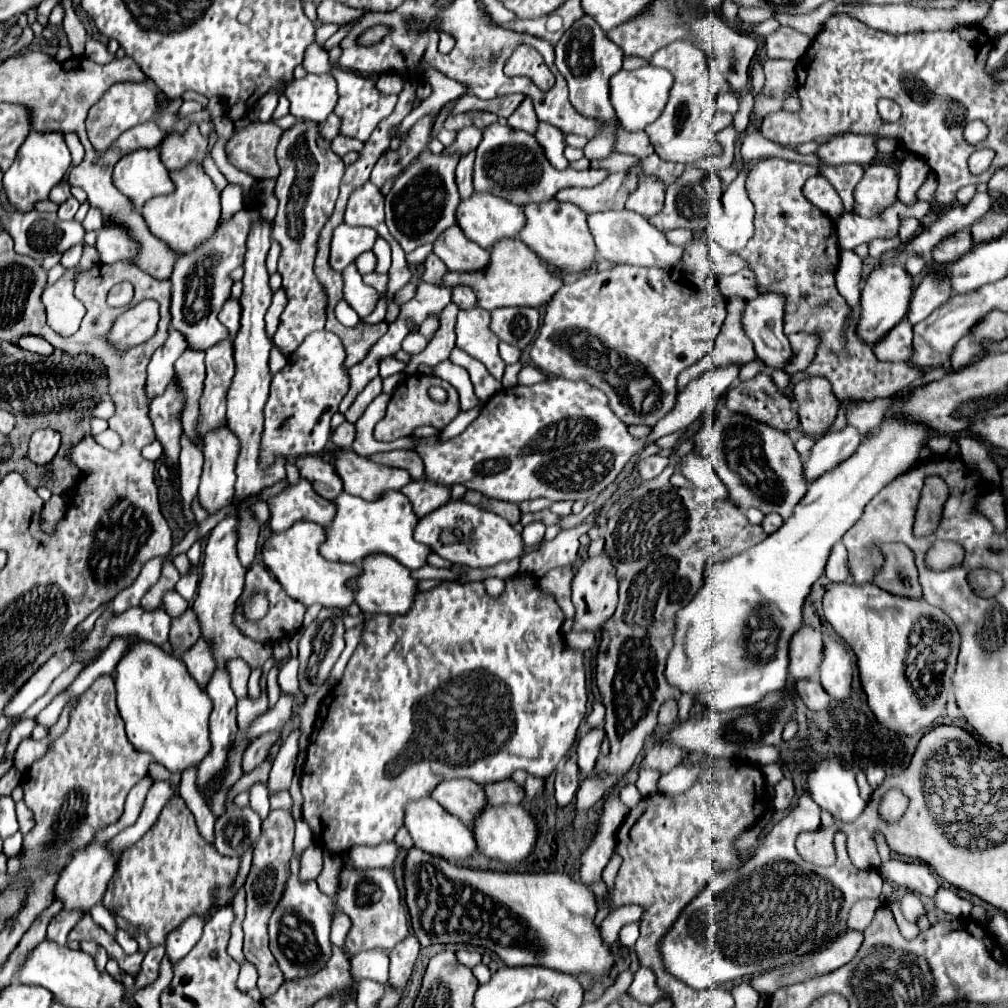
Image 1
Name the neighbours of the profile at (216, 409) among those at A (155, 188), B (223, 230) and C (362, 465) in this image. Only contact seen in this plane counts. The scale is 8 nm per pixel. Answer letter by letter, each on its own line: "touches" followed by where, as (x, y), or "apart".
A: apart
B: touches (217, 343)
C: apart

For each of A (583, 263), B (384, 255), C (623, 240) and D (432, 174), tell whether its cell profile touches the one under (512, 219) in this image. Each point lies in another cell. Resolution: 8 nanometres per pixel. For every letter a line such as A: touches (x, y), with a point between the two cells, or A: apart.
A: touches (525, 221)
B: apart
C: apart
D: touches (456, 211)

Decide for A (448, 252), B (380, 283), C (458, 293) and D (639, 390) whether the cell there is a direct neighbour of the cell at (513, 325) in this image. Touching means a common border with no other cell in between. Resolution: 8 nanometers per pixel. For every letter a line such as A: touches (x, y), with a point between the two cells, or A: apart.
A: apart
B: apart
C: apart
D: touches (536, 334)

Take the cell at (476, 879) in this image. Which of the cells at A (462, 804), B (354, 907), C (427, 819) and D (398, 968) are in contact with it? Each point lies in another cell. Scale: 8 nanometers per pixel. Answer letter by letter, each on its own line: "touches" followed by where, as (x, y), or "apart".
A: apart
B: touches (409, 918)
C: touches (434, 855)
D: touches (417, 940)

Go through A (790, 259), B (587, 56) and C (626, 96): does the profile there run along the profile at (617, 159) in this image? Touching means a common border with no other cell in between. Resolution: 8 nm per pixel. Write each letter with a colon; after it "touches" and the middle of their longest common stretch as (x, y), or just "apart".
A: apart
B: touches (602, 157)
C: apart

